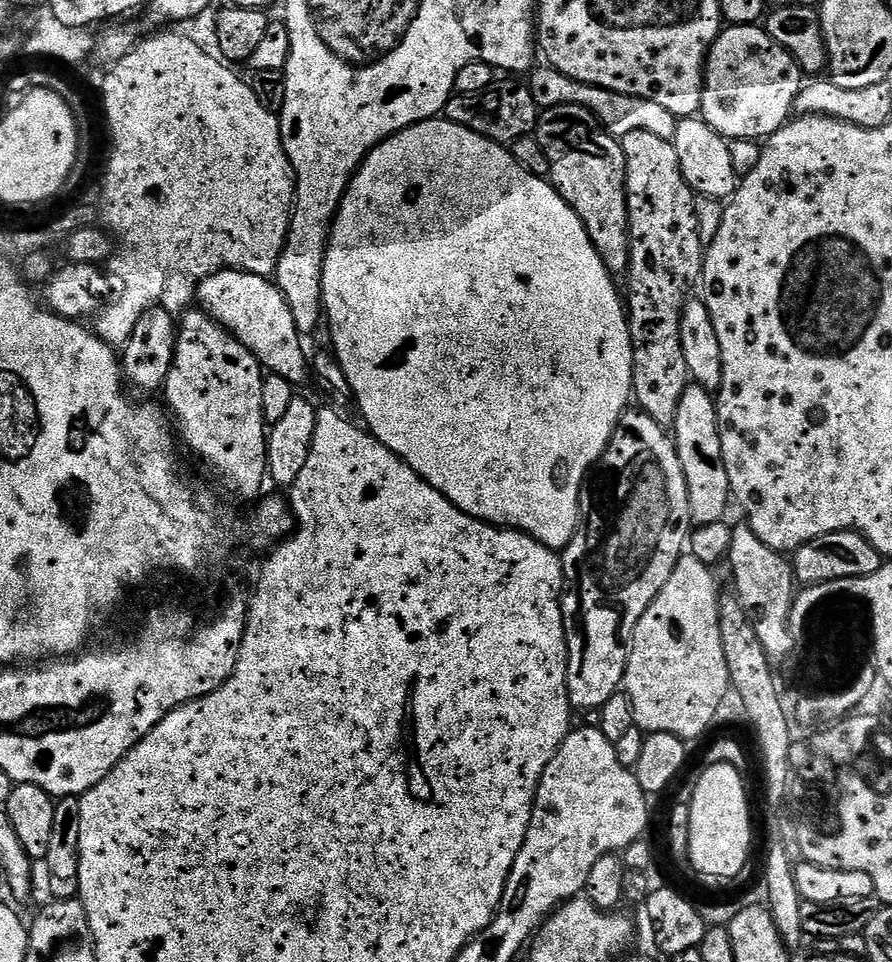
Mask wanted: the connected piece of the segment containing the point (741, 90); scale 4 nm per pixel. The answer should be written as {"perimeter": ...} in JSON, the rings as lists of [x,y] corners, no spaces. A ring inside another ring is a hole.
{"perimeter":[[[755,24],[728,26],[712,43],[708,59],[704,61],[704,89],[699,115],[727,141],[763,141],[788,123],[793,115],[801,87],[802,73],[798,62],[794,62],[791,54],[778,41],[771,40],[763,27]]]}

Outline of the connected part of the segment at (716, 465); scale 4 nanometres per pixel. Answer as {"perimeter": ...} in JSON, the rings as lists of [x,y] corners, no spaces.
{"perimeter":[[[695,382],[689,383],[688,389],[678,402],[674,443],[678,458],[682,462],[682,474],[686,478],[693,525],[721,523],[725,519],[724,511],[728,508],[728,500],[730,504],[732,487],[726,474],[726,462],[722,458],[720,413],[713,393],[707,392]]]}

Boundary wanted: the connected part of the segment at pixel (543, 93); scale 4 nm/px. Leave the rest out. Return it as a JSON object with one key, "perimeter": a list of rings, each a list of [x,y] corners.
{"perimeter":[[[533,67],[526,80],[530,94],[534,94],[537,108],[543,110],[554,106],[582,106],[593,112],[597,120],[600,121],[600,125],[610,135],[617,138],[626,134],[634,134],[634,130],[646,130],[650,134],[658,134],[658,138],[666,138],[671,141],[674,138],[678,117],[670,114],[670,110],[665,110],[663,106],[658,106],[658,102],[618,94],[614,90],[602,90],[598,86],[590,86],[586,82],[566,78],[566,74],[562,74],[554,67],[543,67]]]}

